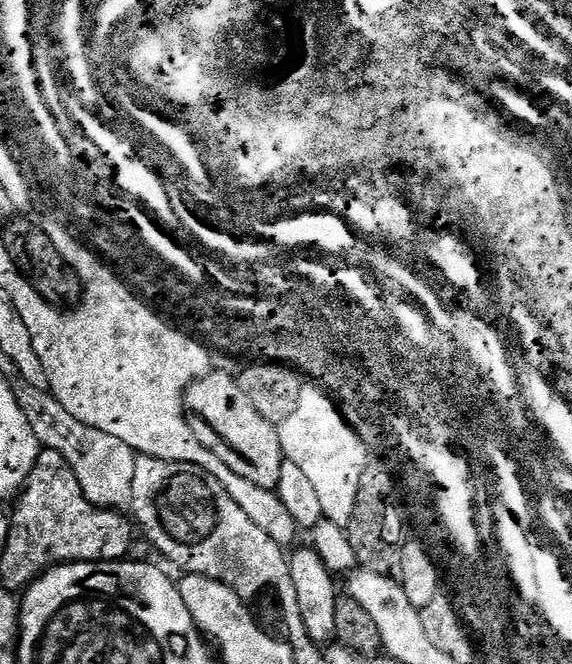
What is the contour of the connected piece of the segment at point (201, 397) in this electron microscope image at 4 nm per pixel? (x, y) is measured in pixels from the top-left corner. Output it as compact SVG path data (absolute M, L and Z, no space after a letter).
M213 370L200 380L193 381L184 393L184 408L198 442L221 458L234 474L254 482L259 489L275 491L279 487L285 462L279 429L258 414L234 376Z

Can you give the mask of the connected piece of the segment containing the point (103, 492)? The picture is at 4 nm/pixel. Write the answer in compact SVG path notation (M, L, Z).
M21 383L16 388L16 397L41 445L58 450L58 454L70 462L70 470L74 470L78 486L82 486L82 494L86 494L93 506L131 509L134 468L138 459L133 448L126 446L122 438L114 438L114 434L106 434L94 426L86 426L86 422L78 422L78 418L66 411L45 389Z

